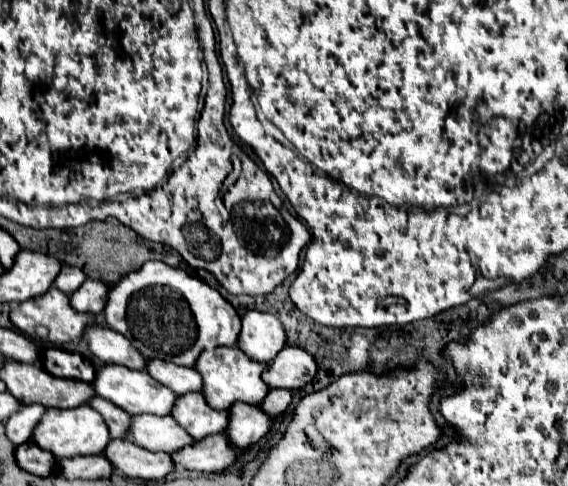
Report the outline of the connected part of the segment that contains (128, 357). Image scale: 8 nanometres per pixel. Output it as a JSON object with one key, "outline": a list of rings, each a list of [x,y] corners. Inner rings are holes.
{"outline":[[[106,325],[88,327],[84,339],[88,341],[90,351],[104,363],[116,363],[136,371],[146,369],[148,359],[142,357],[142,353],[138,353],[138,349],[134,349],[134,345],[126,341],[126,337],[106,329]]]}

